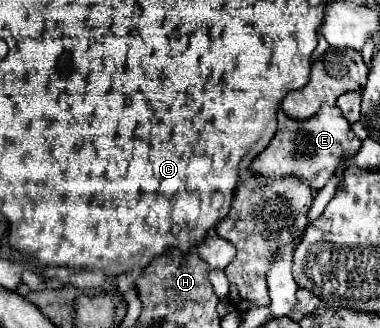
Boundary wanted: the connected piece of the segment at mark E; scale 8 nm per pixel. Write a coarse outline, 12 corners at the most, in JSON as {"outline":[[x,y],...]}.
{"outline":[[337,107],[303,121],[277,109],[249,175],[321,191],[361,147]]}

